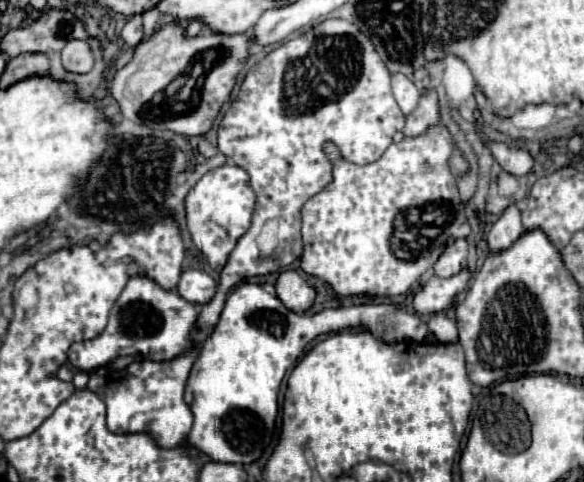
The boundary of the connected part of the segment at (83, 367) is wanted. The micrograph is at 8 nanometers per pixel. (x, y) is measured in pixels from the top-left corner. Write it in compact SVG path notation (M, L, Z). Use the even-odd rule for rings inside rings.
M134 275L112 305L106 329L94 339L72 343L68 349L68 361L80 371L94 371L120 355L136 353L144 353L152 361L170 361L188 349L190 331L196 323L198 311L196 305L182 299L176 291L166 291L156 281L144 275Z

